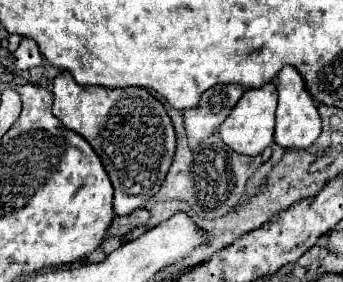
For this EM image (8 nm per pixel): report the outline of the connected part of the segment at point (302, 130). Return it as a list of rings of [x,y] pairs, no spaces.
[[[284,66],[278,74],[278,110],[276,110],[276,132],[274,142],[282,148],[308,148],[320,136],[322,120],[318,116],[314,100],[308,96],[302,76],[296,68]]]

